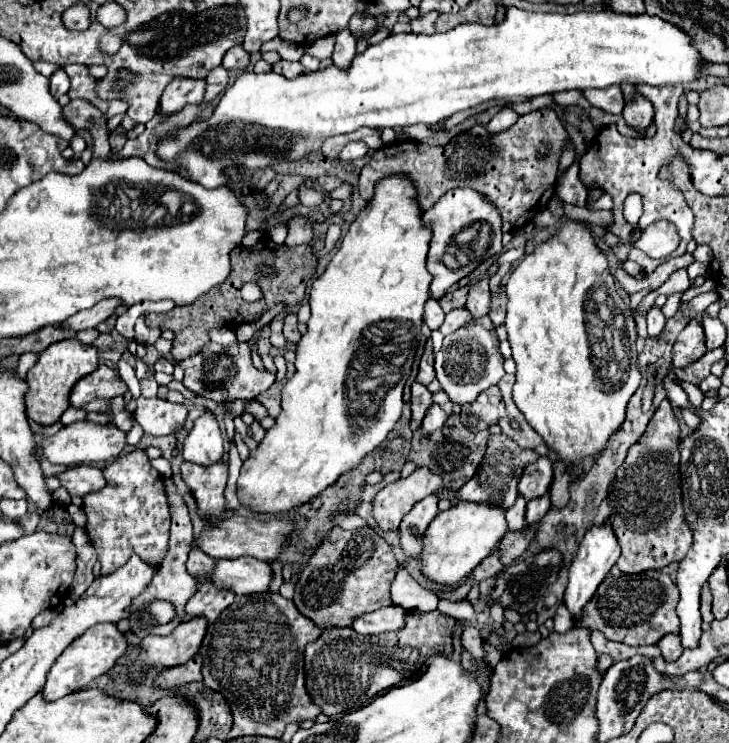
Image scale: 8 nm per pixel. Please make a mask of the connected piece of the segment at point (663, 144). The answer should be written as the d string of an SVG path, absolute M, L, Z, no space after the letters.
M638 85L638 91L644 93L650 103L654 105L654 125L656 125L656 135L650 139L630 139L622 137L616 129L616 125L606 125L600 129L596 139L592 141L592 147L586 151L586 155L580 161L580 179L586 187L598 185L606 193L612 195L614 199L614 225L610 227L612 233L620 235L620 239L626 239L632 231L632 225L624 219L622 207L624 199L630 193L640 193L642 203L644 203L644 215L638 221L638 227L644 229L650 223L658 219L666 219L678 227L680 233L680 247L670 255L670 258L680 257L686 253L686 245L692 241L692 225L694 225L694 213L684 201L684 195L678 193L678 189L668 183L658 179L658 169L662 163L666 163L674 153L682 153L684 159L694 157L694 149L682 141L682 137L674 131L676 115L678 115L678 99L684 93L684 87L674 85L674 87L652 87L652 85Z

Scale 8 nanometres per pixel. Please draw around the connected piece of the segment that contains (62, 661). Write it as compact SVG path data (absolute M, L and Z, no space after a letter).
M116 623L94 625L92 629L84 631L80 637L76 637L76 641L72 641L72 645L68 645L68 649L64 649L64 653L56 659L56 663L48 671L48 679L46 679L42 695L48 701L56 701L72 691L80 691L80 689L88 687L94 679L108 673L114 667L114 663L122 655L126 655L126 651L128 651L126 635L116 627Z

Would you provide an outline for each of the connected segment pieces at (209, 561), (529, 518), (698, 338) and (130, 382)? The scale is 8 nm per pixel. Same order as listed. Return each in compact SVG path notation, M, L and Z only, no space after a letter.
M192 549L190 555L188 555L188 561L186 561L186 567L188 567L188 573L196 579L200 577L208 577L212 575L212 569L216 565L216 559L214 557L208 557L204 551L200 549Z
M550 495L536 497L536 499L528 501L528 505L526 505L526 523L528 523L528 525L538 523L538 521L550 511L550 507L552 507L552 503L550 503Z
M692 319L684 331L678 335L674 343L674 367L686 367L700 359L706 353L704 345L704 327L700 325L700 319Z
M121 359L118 364L119 376L126 383L132 397L136 400L141 396L139 380L135 375L134 368L125 360Z

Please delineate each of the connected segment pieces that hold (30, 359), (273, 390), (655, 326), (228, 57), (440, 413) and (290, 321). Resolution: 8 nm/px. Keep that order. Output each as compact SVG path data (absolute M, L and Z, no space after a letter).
M24 353L24 355L20 355L18 369L16 369L16 373L18 373L20 379L26 379L26 373L36 363L36 359L38 359L38 353Z
M272 385L268 391L264 391L256 397L260 403L266 405L270 417L280 415L280 393L282 393L282 385Z
M652 307L648 311L648 315L646 315L646 321L648 321L648 333L650 333L652 339L658 337L662 333L664 325L666 325L666 317L664 317L664 313L662 313L660 307Z
M236 45L224 55L222 67L224 69L246 69L248 63L250 63L250 55L242 49L242 45Z
M434 403L434 405L428 409L428 413L426 413L424 421L422 421L420 431L422 431L422 433L434 433L434 431L442 429L442 425L444 425L446 417L448 417L448 415L444 413L444 409L442 409L440 405L436 405L436 403Z
M290 313L286 315L284 319L284 337L290 341L290 343L298 343L300 341L300 331L298 331L298 321L296 321L296 315Z

